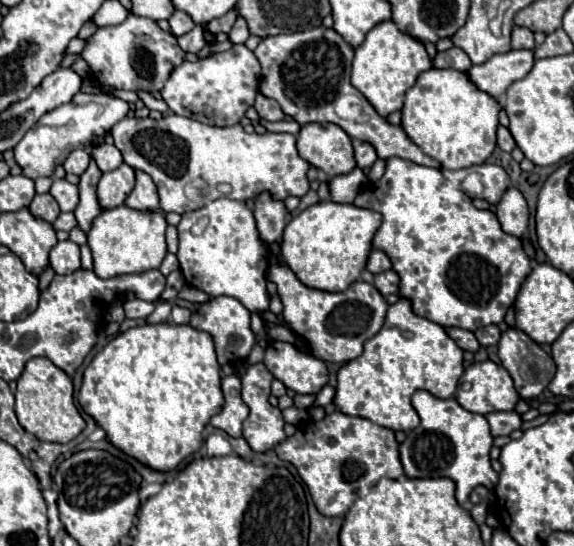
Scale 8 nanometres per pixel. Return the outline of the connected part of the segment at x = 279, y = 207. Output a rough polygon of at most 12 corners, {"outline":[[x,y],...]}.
{"outline":[[263,193],[253,203],[259,239],[281,241],[287,209]]}

